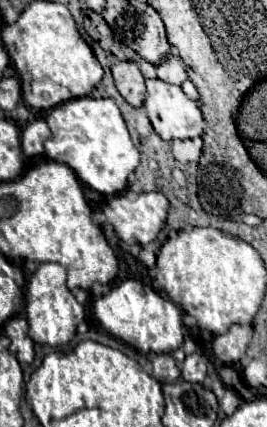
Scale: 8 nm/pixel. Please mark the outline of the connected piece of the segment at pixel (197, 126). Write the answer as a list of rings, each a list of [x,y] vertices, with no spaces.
[[[146,79],[146,99],[144,99],[144,109],[150,117],[150,123],[154,131],[164,139],[188,139],[188,137],[198,137],[204,133],[204,119],[200,111],[200,103],[190,99],[178,85],[164,83],[160,79]]]

